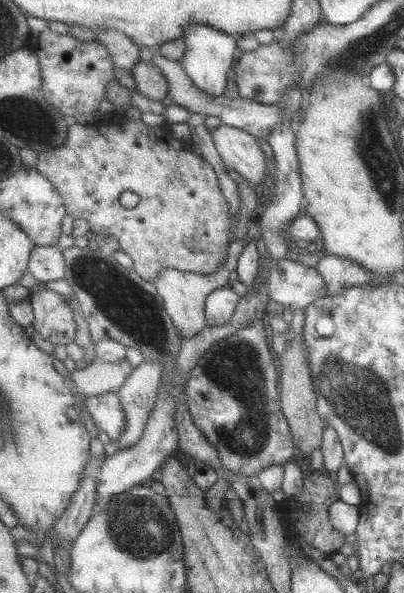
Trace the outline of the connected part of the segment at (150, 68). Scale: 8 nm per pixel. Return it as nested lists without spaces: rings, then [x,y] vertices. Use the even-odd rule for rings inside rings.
[[[140,61],[132,72],[136,80],[136,86],[142,94],[155,101],[162,101],[162,98],[169,94],[168,78],[154,62]]]

